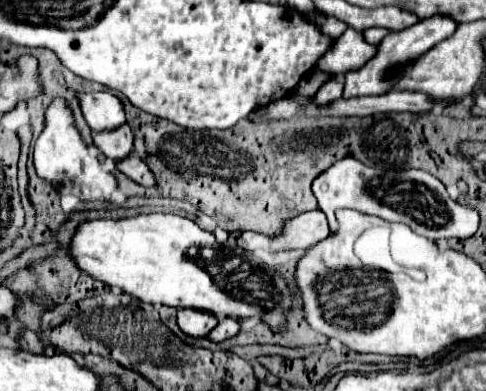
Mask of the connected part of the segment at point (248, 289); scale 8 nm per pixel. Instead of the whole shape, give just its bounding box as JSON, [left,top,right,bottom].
[70,213,296,333]

